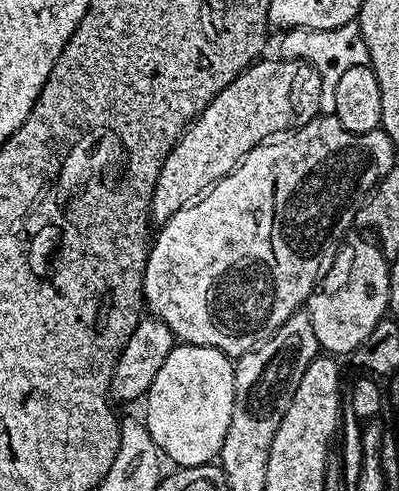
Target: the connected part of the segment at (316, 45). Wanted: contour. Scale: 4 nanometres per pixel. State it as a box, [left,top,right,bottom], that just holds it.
[278,21,371,115]

